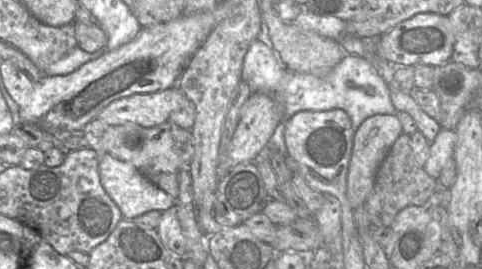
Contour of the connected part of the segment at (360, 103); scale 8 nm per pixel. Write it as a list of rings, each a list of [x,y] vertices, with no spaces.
[[[255,40],[249,47],[243,62],[242,78],[251,86],[253,93],[262,92],[274,97],[283,107],[283,119],[270,138],[267,149],[277,150],[287,156],[284,140],[285,122],[299,111],[344,110],[351,119],[352,130],[377,114],[397,115],[390,98],[390,89],[374,65],[359,55],[347,55],[324,77],[294,72],[279,61],[271,44]]]

